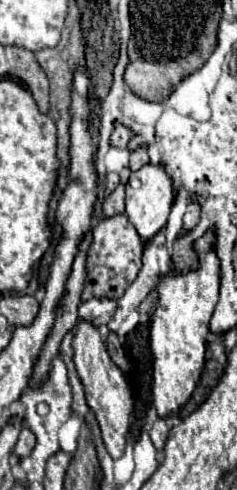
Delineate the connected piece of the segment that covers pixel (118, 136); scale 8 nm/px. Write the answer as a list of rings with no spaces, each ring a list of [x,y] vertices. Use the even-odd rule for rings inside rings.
[[[117,124],[113,134],[111,134],[111,146],[117,146],[117,148],[127,148],[129,140],[135,136],[135,132],[125,126],[125,124]]]

